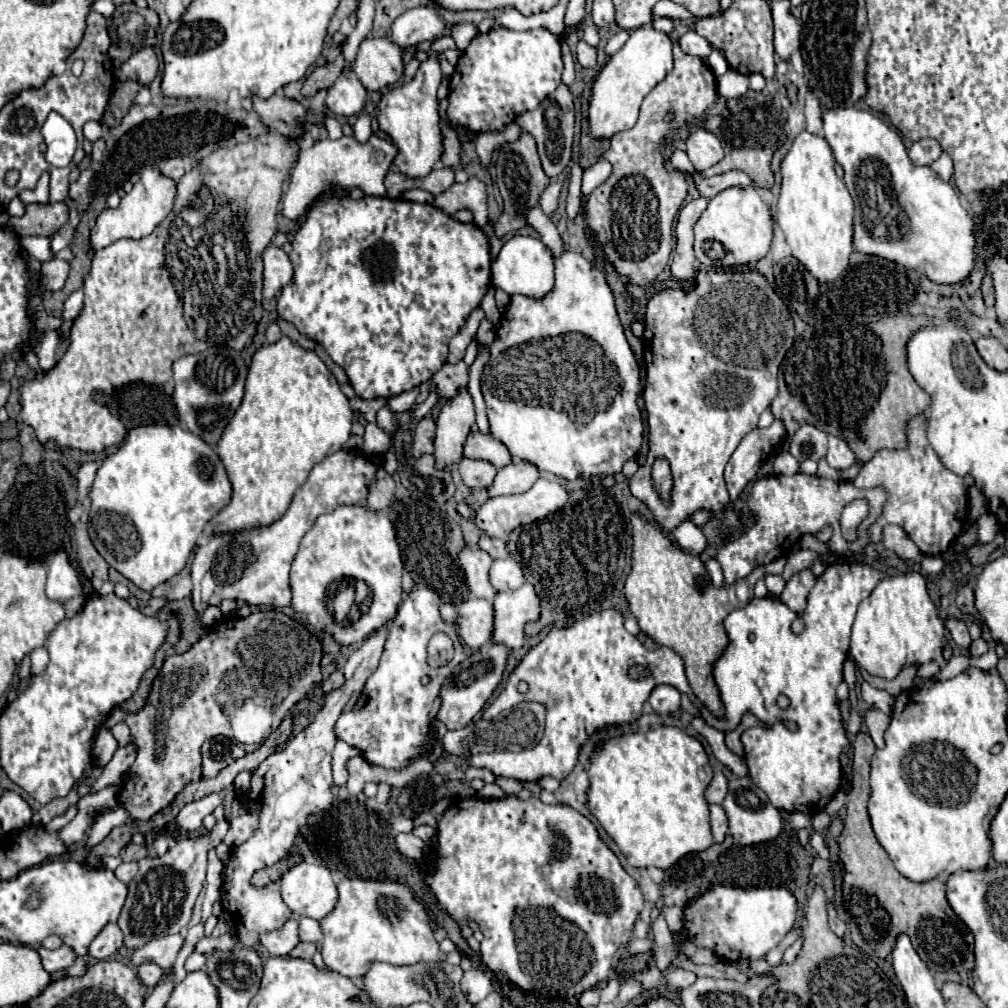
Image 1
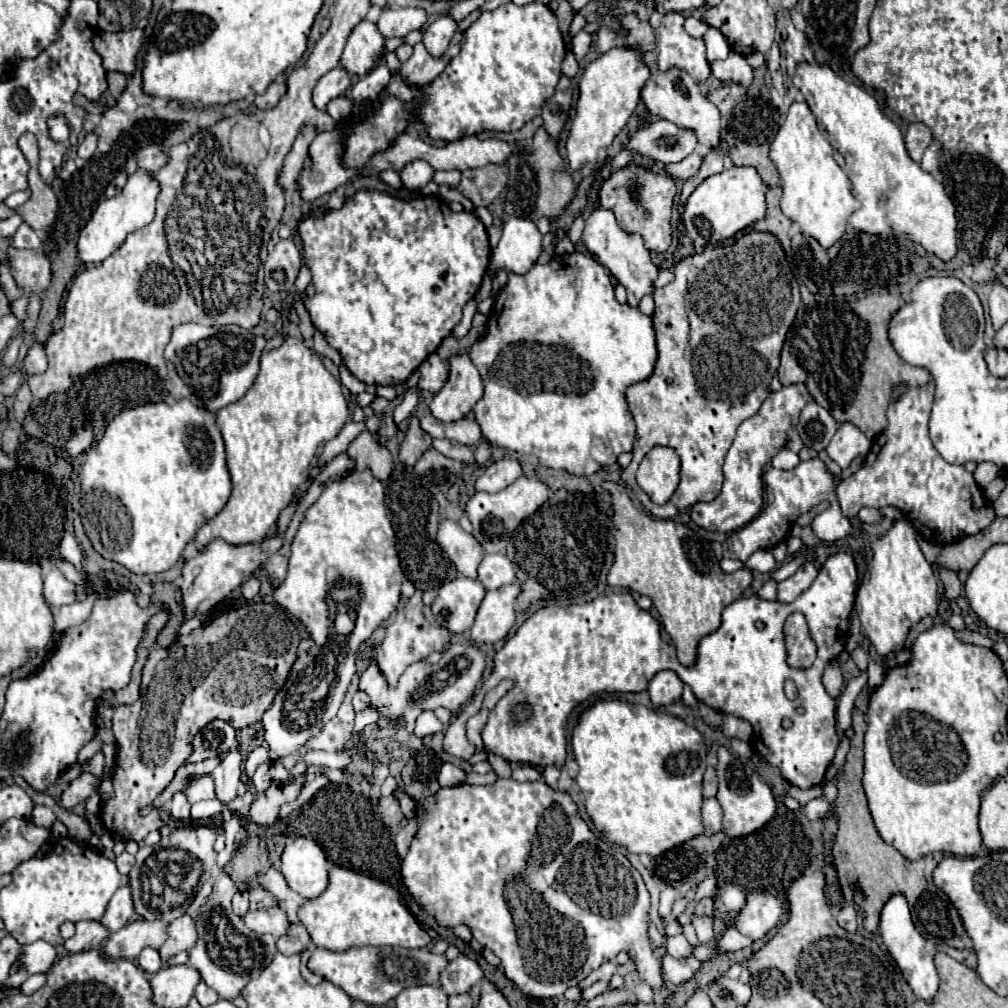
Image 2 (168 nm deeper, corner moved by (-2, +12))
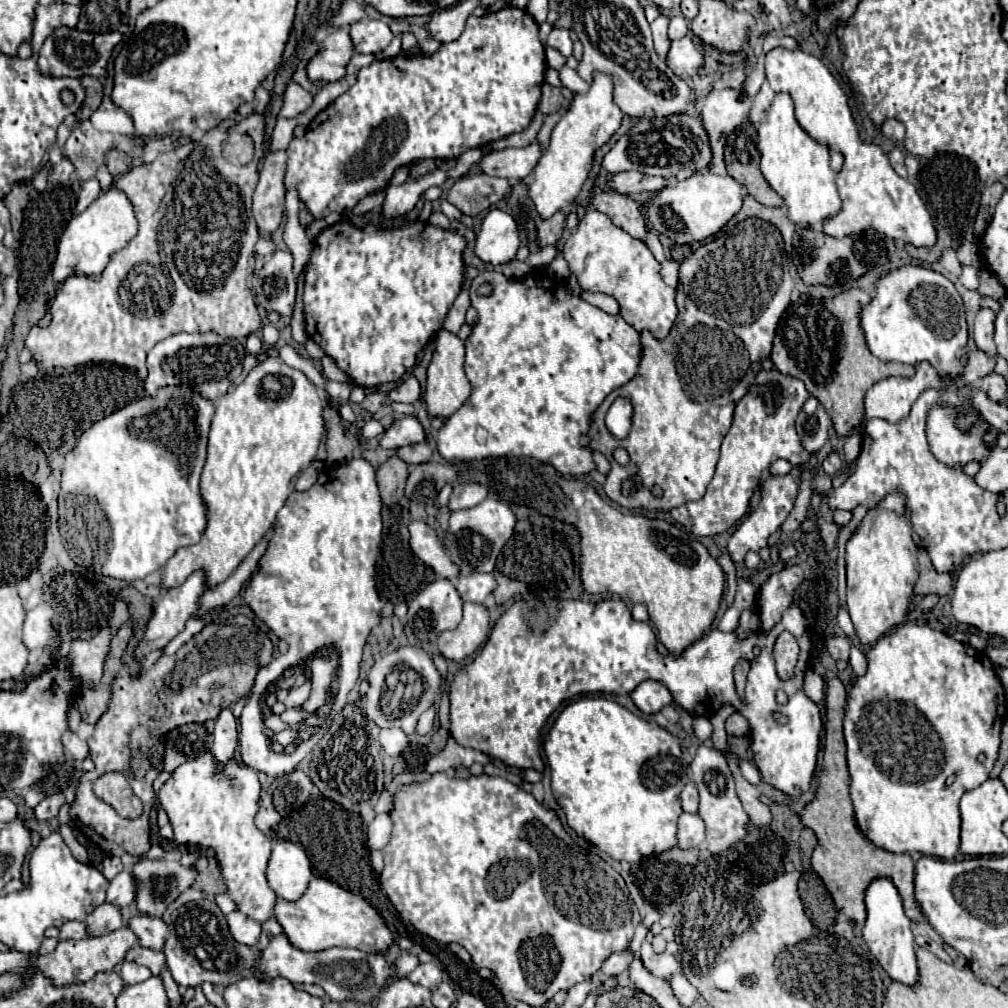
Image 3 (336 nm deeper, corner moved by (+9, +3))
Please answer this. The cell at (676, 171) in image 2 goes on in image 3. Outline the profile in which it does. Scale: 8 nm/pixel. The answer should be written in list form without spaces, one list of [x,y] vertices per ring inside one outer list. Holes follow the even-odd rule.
[[[624,171],[624,173],[612,175],[610,185],[622,195],[634,195],[634,193],[640,193],[640,191],[658,193],[666,185],[672,185],[672,181],[664,179],[664,177],[650,177],[650,175],[638,173],[638,171]]]

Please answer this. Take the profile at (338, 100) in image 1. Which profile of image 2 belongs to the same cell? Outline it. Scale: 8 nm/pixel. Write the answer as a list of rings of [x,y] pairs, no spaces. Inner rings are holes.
[[[335,68],[329,74],[325,74],[313,88],[313,104],[319,110],[325,110],[329,100],[343,96],[351,88],[349,74],[343,68]]]

